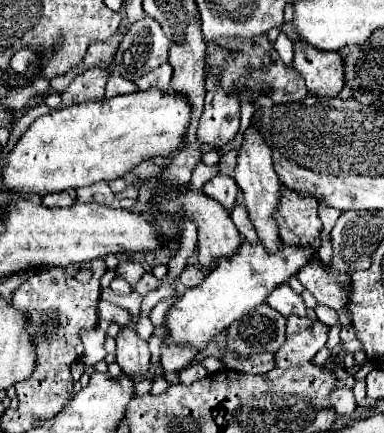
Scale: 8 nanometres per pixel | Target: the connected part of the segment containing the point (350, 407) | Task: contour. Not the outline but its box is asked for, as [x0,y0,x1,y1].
[332,387,356,415]

